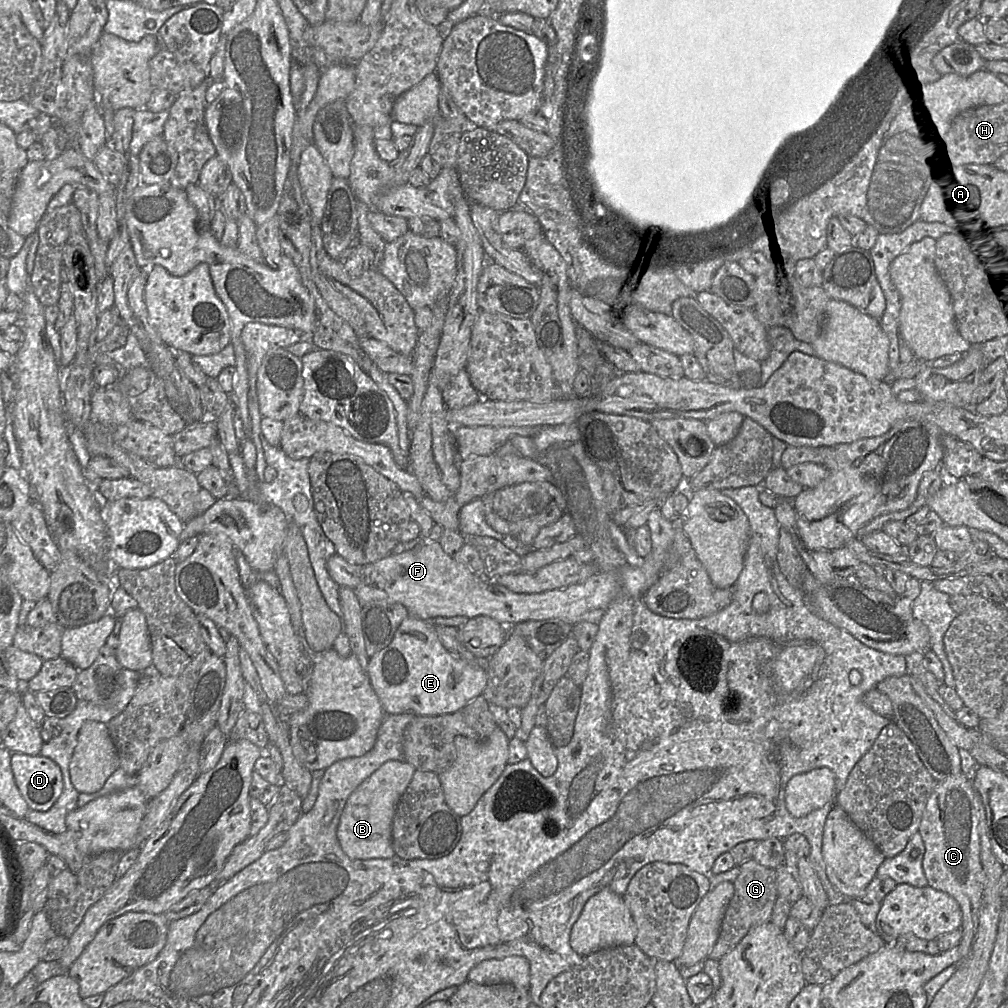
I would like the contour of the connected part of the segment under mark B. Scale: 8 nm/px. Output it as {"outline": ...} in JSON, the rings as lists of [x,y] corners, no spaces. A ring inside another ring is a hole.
{"outline":[[[390,760],[365,779],[350,795],[340,817],[337,838],[351,859],[392,858],[392,823],[397,804],[416,771],[405,760]]]}

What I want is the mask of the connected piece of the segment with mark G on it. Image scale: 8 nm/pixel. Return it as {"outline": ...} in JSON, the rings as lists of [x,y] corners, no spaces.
{"outline":[[[752,858],[738,867],[740,873],[733,883],[733,897],[725,911],[717,942],[708,955],[709,959],[715,961],[719,961],[733,950],[753,927],[771,921],[778,898],[775,870],[758,864]]]}

